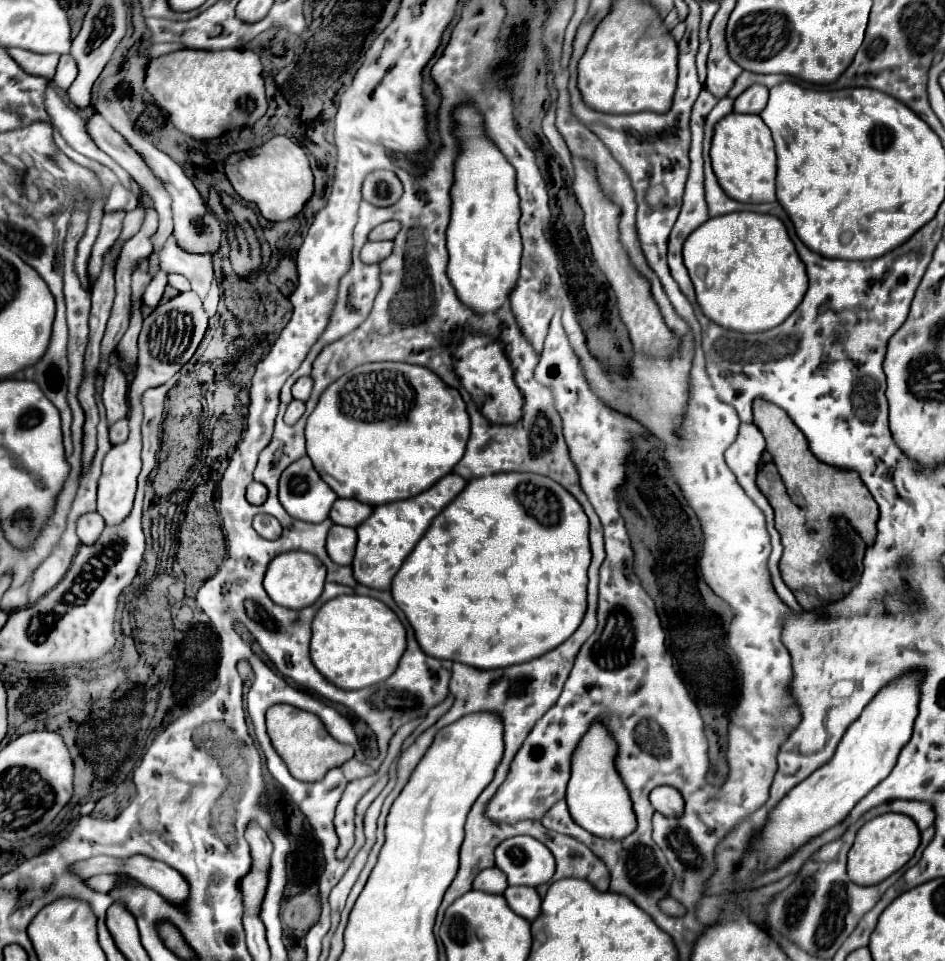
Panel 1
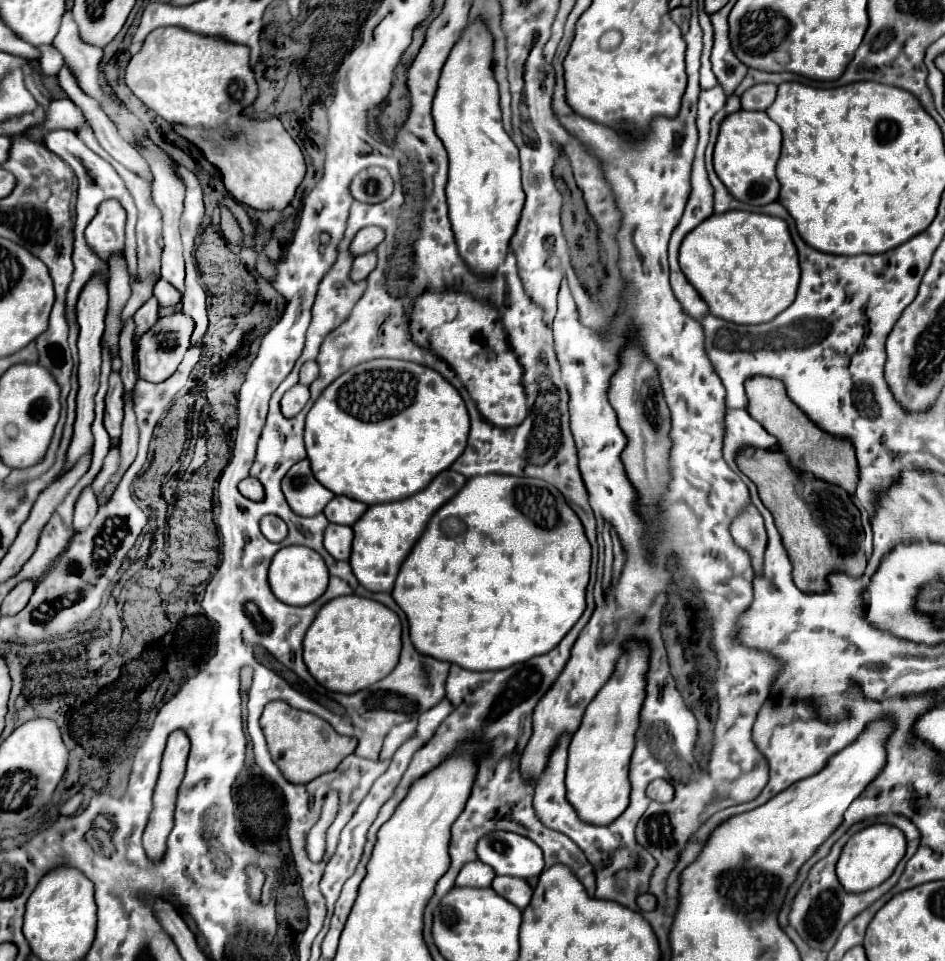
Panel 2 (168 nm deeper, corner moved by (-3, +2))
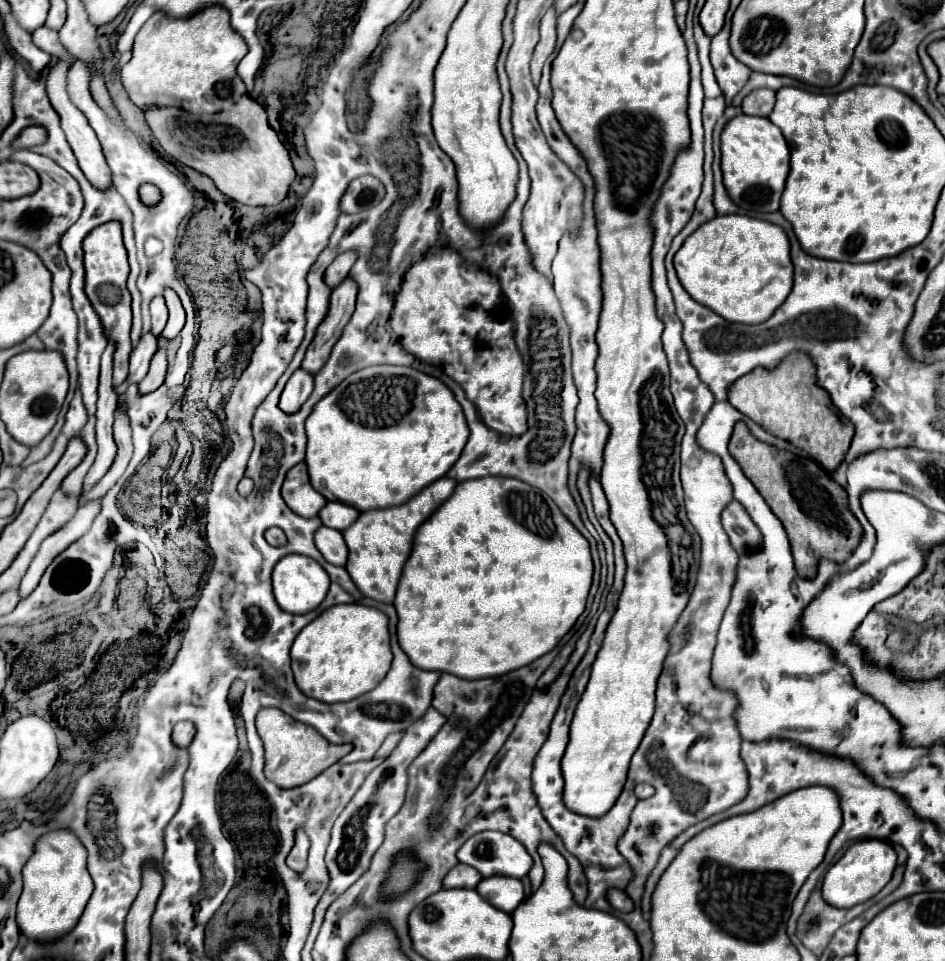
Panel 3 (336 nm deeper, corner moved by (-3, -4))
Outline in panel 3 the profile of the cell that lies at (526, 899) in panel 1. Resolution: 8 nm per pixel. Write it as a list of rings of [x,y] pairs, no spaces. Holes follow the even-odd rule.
[[[490,877],[478,883],[476,891],[500,911],[512,913],[524,899],[524,889],[520,879],[514,877]]]

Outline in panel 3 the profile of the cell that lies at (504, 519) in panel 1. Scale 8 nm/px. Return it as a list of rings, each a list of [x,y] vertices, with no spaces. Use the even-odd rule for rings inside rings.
[[[480,477],[480,479],[460,481],[458,487],[454,489],[454,495],[446,499],[446,503],[442,503],[442,507],[438,507],[438,511],[434,511],[434,515],[426,519],[426,523],[422,523],[422,527],[418,529],[418,535],[414,537],[414,549],[410,559],[406,561],[406,567],[396,591],[396,599],[394,599],[394,607],[398,613],[400,649],[408,655],[410,663],[414,663],[414,667],[420,667],[420,669],[452,673],[462,679],[504,675],[548,653],[558,643],[558,639],[570,631],[570,627],[576,623],[576,619],[582,615],[586,607],[586,597],[592,585],[592,573],[594,573],[594,567],[592,567],[590,543],[562,515],[562,511],[554,505],[554,501],[546,493],[512,477]]]

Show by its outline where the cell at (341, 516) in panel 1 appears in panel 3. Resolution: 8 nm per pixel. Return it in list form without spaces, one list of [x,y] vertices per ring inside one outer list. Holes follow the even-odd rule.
[[[330,501],[330,503],[326,503],[326,507],[322,507],[318,517],[322,519],[322,523],[326,527],[336,529],[336,531],[344,531],[358,517],[358,509],[354,509],[346,503],[340,503],[340,501]]]

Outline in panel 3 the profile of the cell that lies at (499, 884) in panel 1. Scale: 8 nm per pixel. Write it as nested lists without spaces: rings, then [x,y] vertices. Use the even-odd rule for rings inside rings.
[[[458,863],[456,867],[452,867],[452,869],[444,875],[444,879],[442,879],[442,889],[450,889],[450,887],[474,889],[480,879],[482,879],[482,875],[478,875],[478,871],[474,871],[474,867],[466,867],[466,865]]]

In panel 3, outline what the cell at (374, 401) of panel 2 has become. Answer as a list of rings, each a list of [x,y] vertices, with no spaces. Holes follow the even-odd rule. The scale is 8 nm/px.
[[[378,365],[356,371],[316,403],[306,419],[306,465],[312,487],[327,501],[342,501],[358,511],[406,503],[418,491],[446,475],[468,441],[468,425],[452,391],[436,377],[412,367]]]

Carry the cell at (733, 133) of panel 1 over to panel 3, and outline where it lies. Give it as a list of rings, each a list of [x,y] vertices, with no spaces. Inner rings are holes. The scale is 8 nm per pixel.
[[[738,115],[726,123],[720,135],[724,187],[730,199],[744,211],[772,213],[780,207],[784,181],[790,167],[790,149],[780,129],[766,117]],[[758,205],[758,207],[750,207]]]

